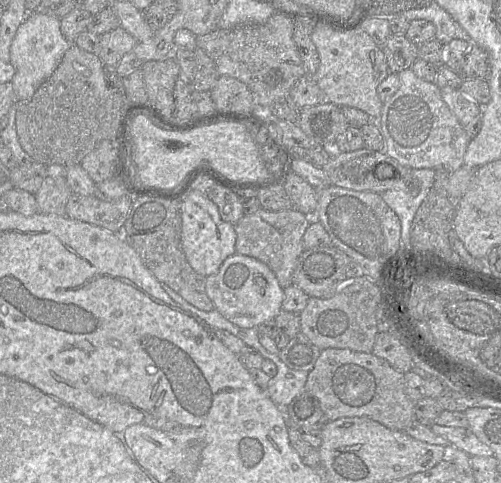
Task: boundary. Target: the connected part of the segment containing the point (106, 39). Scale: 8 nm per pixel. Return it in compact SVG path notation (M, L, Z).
M122 27L100 35L98 57L106 69L114 69L125 54L132 52L138 42Z

